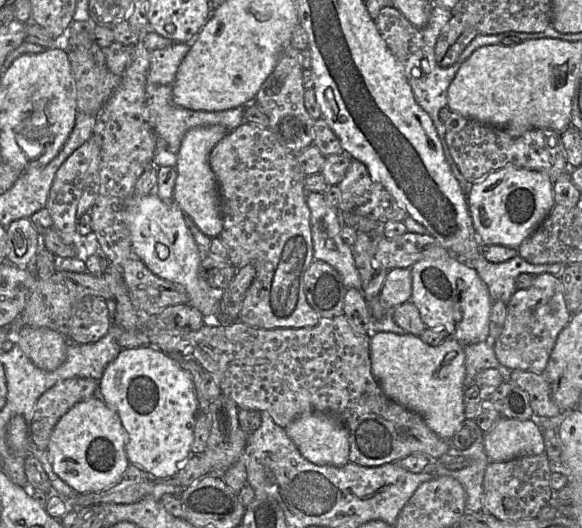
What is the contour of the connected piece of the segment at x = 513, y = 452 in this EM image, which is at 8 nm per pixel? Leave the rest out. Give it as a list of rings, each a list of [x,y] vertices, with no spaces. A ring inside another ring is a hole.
[[[500,418],[485,433],[484,448],[489,463],[545,454],[541,428],[532,420]]]

